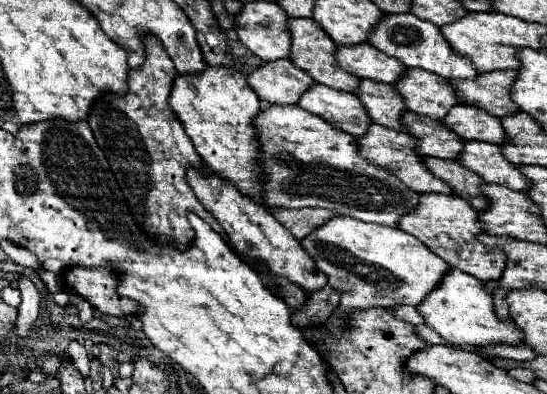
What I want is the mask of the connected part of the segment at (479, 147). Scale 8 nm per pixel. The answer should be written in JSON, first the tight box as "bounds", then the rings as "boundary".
{"bounds":[457,141,529,191],"boundary":[[[463,141],[457,161],[469,171],[477,173],[485,183],[499,183],[513,191],[529,189],[525,175],[521,175],[519,169],[503,157],[497,145],[483,141]]]}

